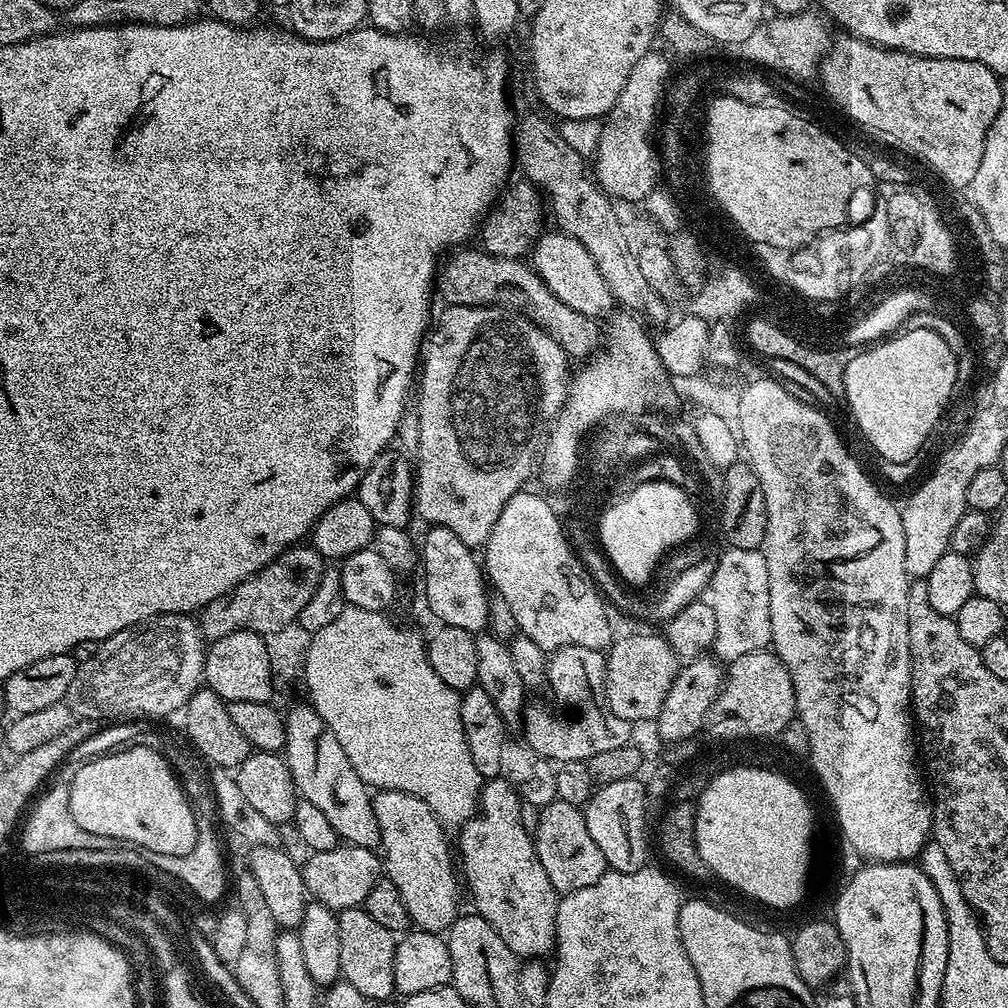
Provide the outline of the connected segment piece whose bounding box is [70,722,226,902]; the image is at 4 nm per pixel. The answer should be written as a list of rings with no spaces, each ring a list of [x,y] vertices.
[[[122,722],[111,726],[106,726],[102,731],[100,729],[93,733],[91,738],[87,739],[86,742],[78,746],[75,751],[71,754],[71,761],[80,764],[85,760],[95,759],[97,756],[107,755],[111,751],[120,751],[123,748],[135,748],[138,745],[144,745],[147,748],[154,749],[157,752],[164,755],[165,759],[171,765],[173,771],[177,776],[177,780],[180,782],[184,795],[187,797],[188,802],[192,808],[192,812],[195,815],[195,830],[196,840],[194,850],[190,854],[186,855],[155,855],[154,859],[158,864],[163,864],[166,872],[175,876],[175,879],[180,883],[188,886],[192,889],[193,894],[200,898],[204,902],[216,902],[224,894],[226,890],[226,866],[222,858],[222,852],[220,850],[220,844],[216,838],[216,827],[219,821],[219,812],[217,810],[216,796],[212,792],[211,777],[205,764],[205,761],[200,759],[199,753],[196,752],[195,748],[189,744],[183,737],[172,738],[166,736],[162,732],[156,732],[146,725],[144,722]]]

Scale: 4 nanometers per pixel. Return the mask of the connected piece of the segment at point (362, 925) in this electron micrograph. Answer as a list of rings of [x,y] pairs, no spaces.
[[[363,907],[346,908],[338,912],[338,947],[342,953],[340,974],[343,983],[354,986],[365,1001],[388,1000],[396,992],[394,982],[394,954],[397,937],[386,926],[374,922]]]

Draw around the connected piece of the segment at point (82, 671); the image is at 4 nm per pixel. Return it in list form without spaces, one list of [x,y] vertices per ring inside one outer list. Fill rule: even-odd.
[[[163,612],[101,640],[98,654],[78,665],[66,703],[79,719],[93,722],[179,713],[201,687],[205,651],[206,641],[191,615]]]

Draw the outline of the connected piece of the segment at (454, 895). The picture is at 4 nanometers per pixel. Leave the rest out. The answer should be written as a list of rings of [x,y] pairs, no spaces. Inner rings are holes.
[[[398,790],[377,791],[372,796],[372,809],[380,831],[382,868],[398,894],[402,894],[409,921],[421,932],[443,933],[458,915],[456,899],[460,896],[456,889],[458,872],[452,869],[454,852],[448,849],[444,838],[446,830],[441,827],[430,806],[426,806],[422,798],[414,798],[414,794]]]

